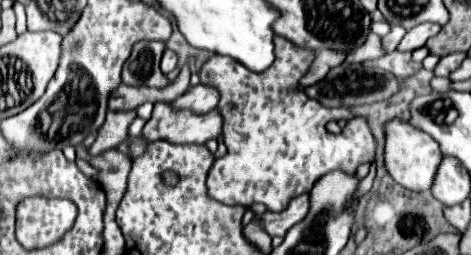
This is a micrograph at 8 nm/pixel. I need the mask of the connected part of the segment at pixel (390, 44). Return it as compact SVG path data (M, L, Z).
M392 26L392 32L382 40L382 48L386 50L386 52L392 52L392 50L396 50L396 46L400 44L400 36L402 36L402 28L400 26Z

